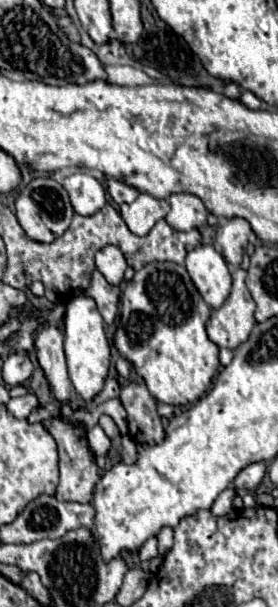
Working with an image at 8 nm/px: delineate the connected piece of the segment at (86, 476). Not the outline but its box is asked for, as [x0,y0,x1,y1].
[48,417,100,503]

